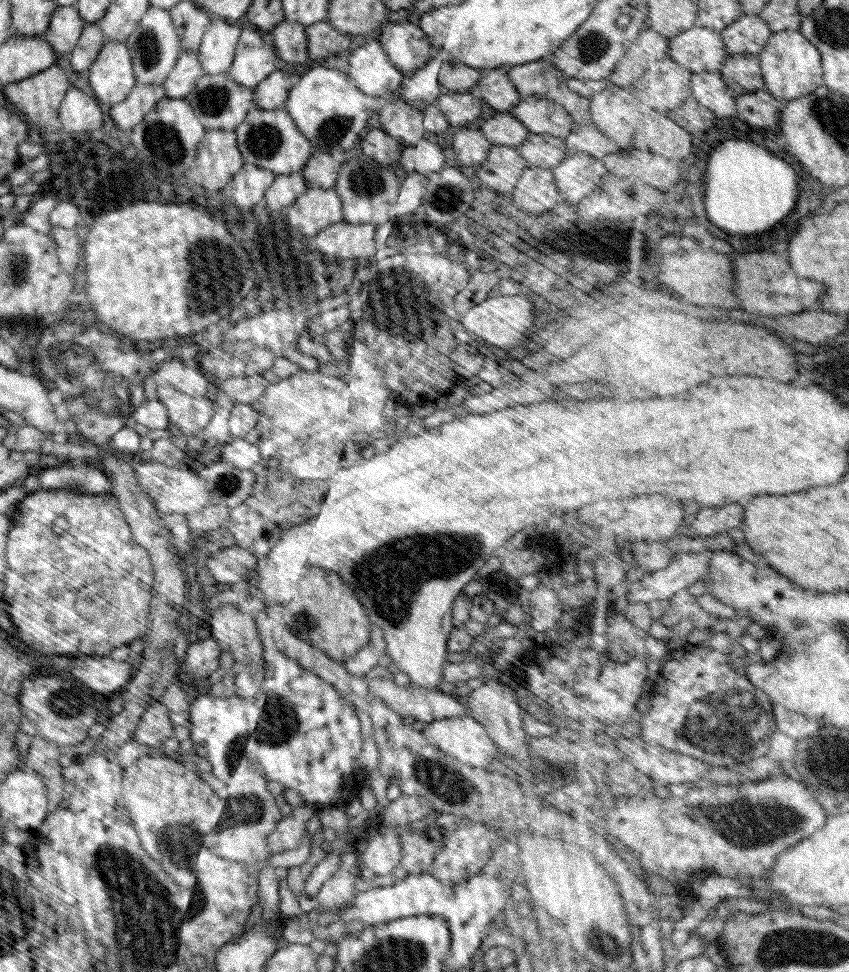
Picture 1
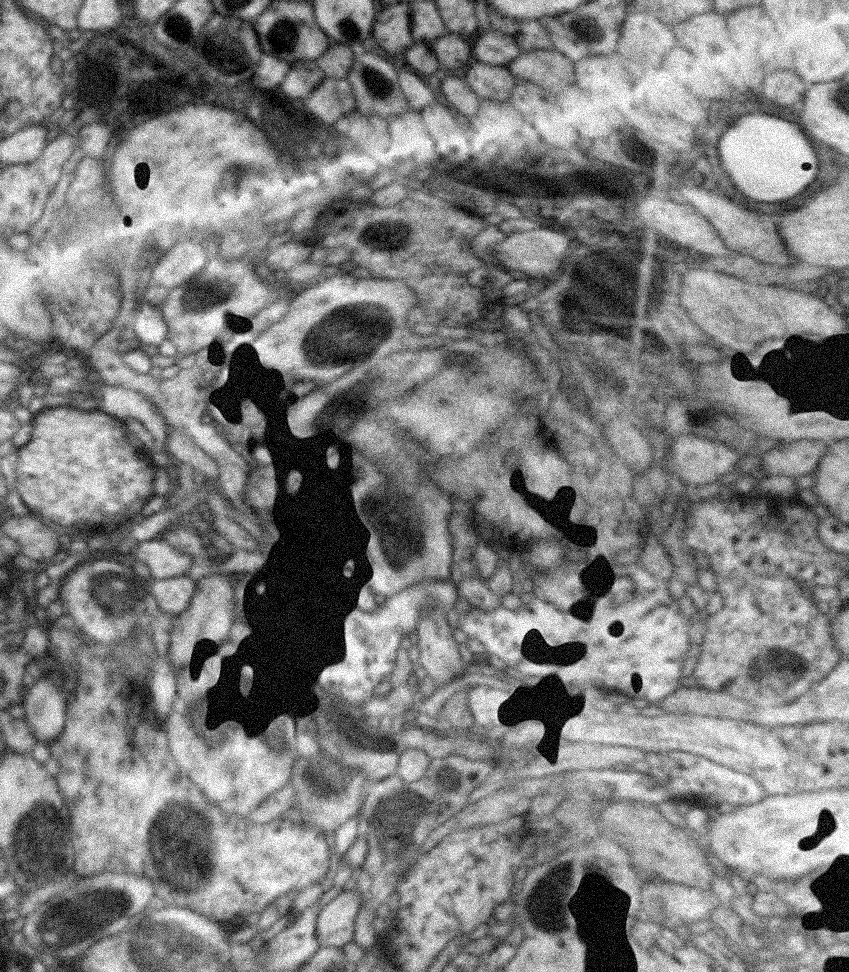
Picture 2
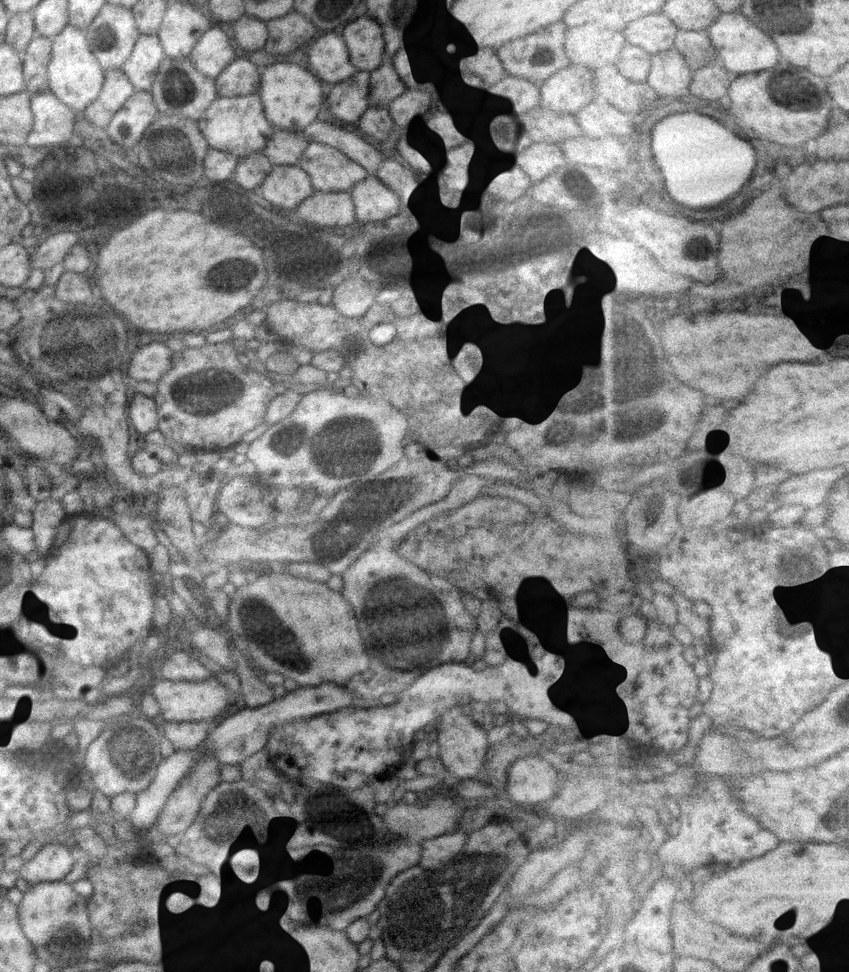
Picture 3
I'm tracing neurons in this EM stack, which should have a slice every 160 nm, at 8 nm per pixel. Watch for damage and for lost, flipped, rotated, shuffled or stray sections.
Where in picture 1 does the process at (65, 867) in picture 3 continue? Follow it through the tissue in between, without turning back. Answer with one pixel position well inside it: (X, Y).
(21, 800)

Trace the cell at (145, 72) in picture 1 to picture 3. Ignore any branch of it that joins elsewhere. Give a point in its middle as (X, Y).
(112, 36)

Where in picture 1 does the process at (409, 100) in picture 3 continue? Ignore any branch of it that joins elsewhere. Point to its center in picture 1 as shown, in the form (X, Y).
(459, 108)

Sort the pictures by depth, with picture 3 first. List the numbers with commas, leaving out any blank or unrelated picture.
3, 2, 1

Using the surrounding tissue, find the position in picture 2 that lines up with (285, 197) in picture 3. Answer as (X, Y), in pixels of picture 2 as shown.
(328, 101)

